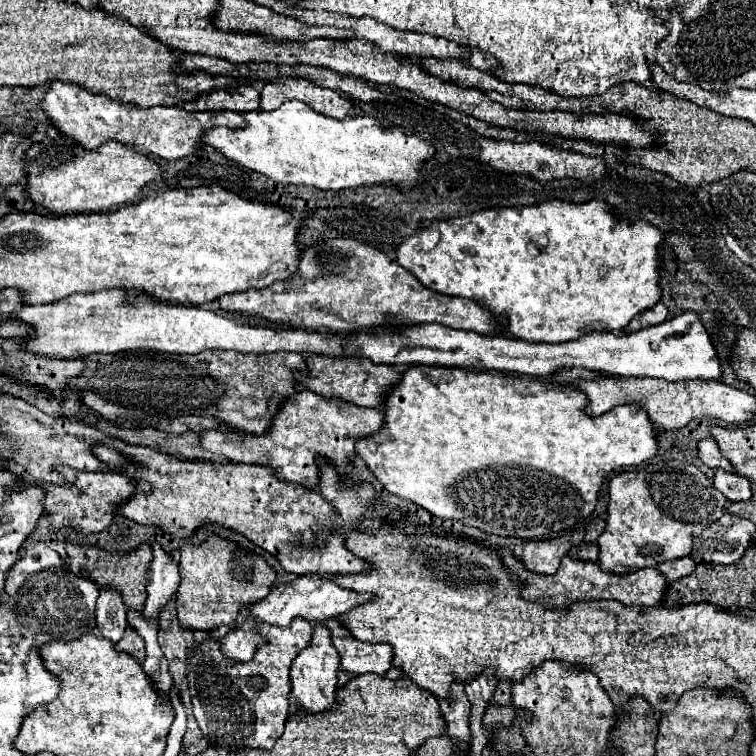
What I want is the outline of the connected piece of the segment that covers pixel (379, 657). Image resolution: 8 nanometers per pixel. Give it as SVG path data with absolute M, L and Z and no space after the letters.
M338 618L326 620L332 632L332 644L342 656L340 668L352 674L386 674L392 668L392 646L390 644L366 644L348 634L348 628Z

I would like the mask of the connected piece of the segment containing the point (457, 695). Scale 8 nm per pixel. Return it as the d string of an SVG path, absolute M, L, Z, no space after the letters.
M454 680L450 684L450 698L438 698L438 702L446 720L448 736L454 740L462 740L460 748L464 748L464 744L470 744L470 730L468 730L470 702L464 694L462 682Z

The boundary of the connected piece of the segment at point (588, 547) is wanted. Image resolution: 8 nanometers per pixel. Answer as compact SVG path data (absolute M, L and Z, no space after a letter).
M582 542L574 548L570 548L568 552L572 558L580 558L580 560L592 560L596 562L598 560L598 546L596 544L588 544L588 542Z

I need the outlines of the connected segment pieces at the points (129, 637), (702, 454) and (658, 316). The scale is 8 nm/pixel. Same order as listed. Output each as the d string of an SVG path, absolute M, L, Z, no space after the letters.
M128 626L128 628L126 628L126 634L124 634L124 636L122 636L122 640L120 640L120 642L116 642L114 646L116 646L120 652L130 652L136 660L144 662L144 656L146 656L144 640L142 640L142 636L140 636L132 626Z
M704 438L698 442L698 458L708 466L708 468L722 468L722 470L734 470L732 464L720 454L718 444L712 438Z
M658 302L654 304L654 308L648 308L646 312L638 314L632 318L632 322L624 328L624 334L630 334L630 332L636 332L640 328L648 328L648 326L656 326L656 324L662 324L666 320L666 314L668 314L668 308Z

